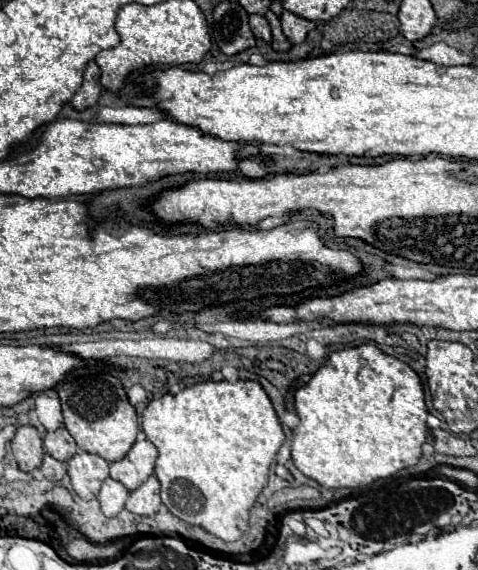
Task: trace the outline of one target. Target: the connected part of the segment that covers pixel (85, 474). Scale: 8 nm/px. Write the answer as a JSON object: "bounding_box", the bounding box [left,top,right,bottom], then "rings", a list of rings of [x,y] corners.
{"bounding_box":[67,452,109,500],"rings":[[[77,452],[69,460],[67,468],[71,476],[73,490],[83,498],[83,500],[93,500],[97,498],[97,492],[105,478],[109,476],[109,462],[97,454],[89,452]]]}

